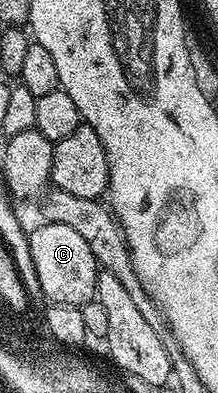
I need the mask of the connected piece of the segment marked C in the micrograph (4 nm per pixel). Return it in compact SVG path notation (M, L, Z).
M44 221L30 231L27 243L29 256L33 256L33 268L37 268L37 280L41 280L41 292L48 303L73 305L82 308L87 302L96 301L95 289L101 273L88 240L61 223Z

